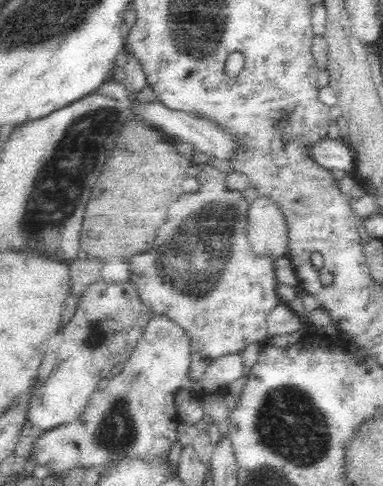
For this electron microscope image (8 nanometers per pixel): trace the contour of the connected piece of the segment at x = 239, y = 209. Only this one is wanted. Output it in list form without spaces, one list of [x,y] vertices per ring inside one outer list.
[[[202,162],[198,165],[198,172],[196,176],[200,181],[200,188],[194,192],[194,194],[182,194],[170,208],[168,208],[168,216],[166,216],[166,222],[160,226],[158,230],[158,236],[156,236],[156,244],[150,248],[150,252],[142,252],[138,256],[134,256],[132,260],[128,260],[130,267],[130,280],[129,284],[134,288],[140,303],[146,307],[146,310],[151,315],[162,315],[172,320],[177,326],[183,328],[186,337],[189,339],[191,348],[192,366],[190,373],[192,377],[200,376],[204,373],[212,362],[218,358],[230,354],[242,354],[247,346],[250,344],[267,344],[271,338],[268,327],[268,317],[276,305],[282,302],[282,298],[274,291],[276,280],[274,278],[274,263],[273,260],[268,257],[260,257],[254,255],[248,247],[248,241],[246,241],[246,235],[244,228],[246,228],[246,208],[248,208],[249,202],[244,200],[244,197],[240,195],[238,191],[228,190],[222,183],[225,173],[219,171],[212,164],[206,164]]]

